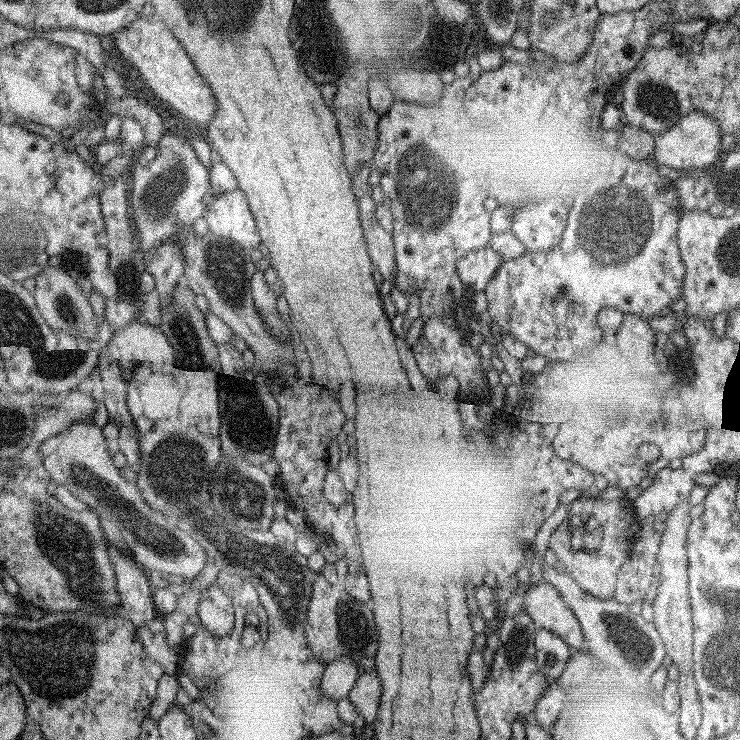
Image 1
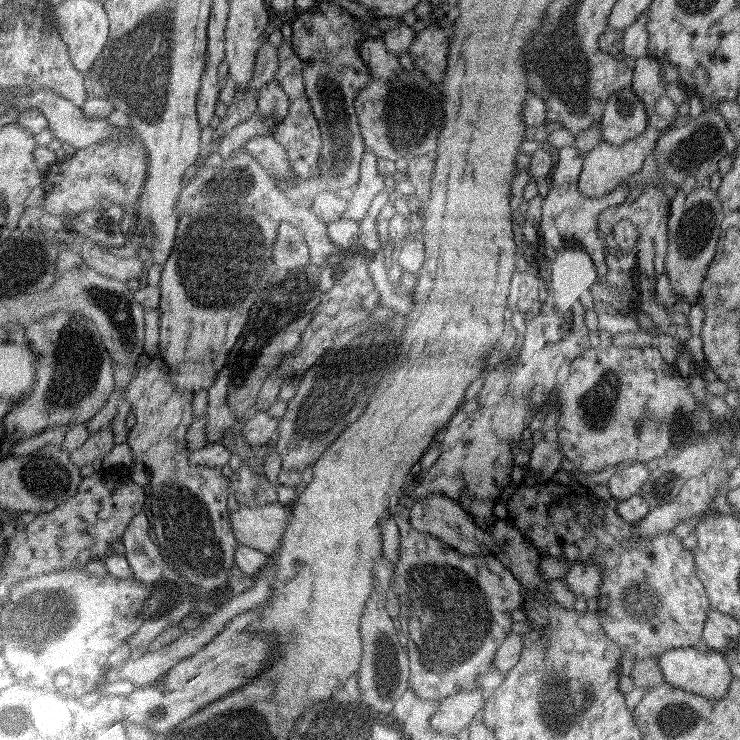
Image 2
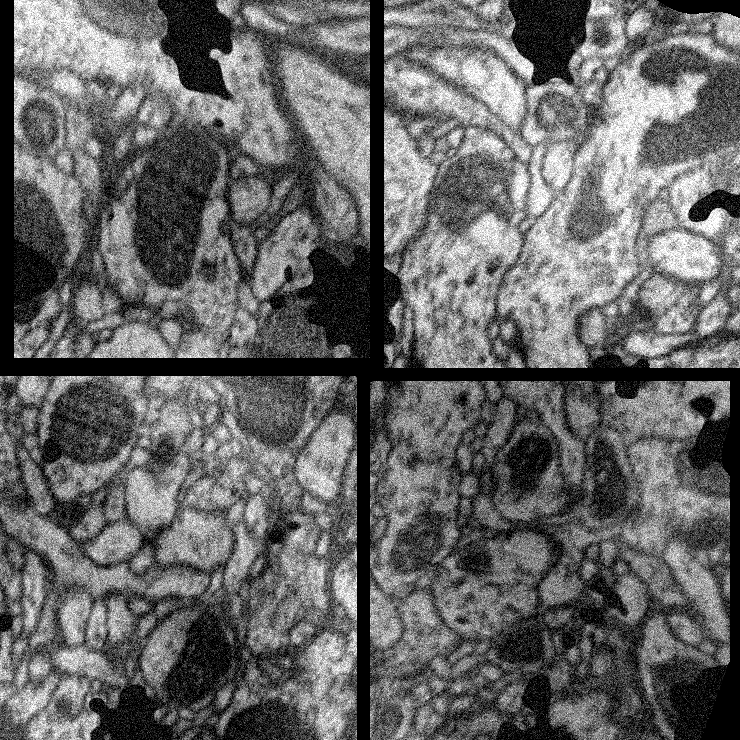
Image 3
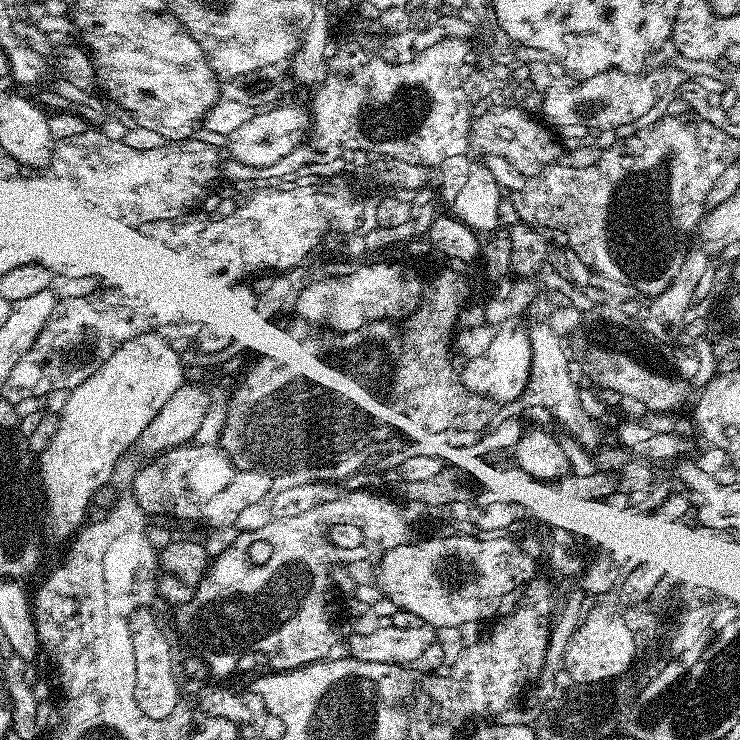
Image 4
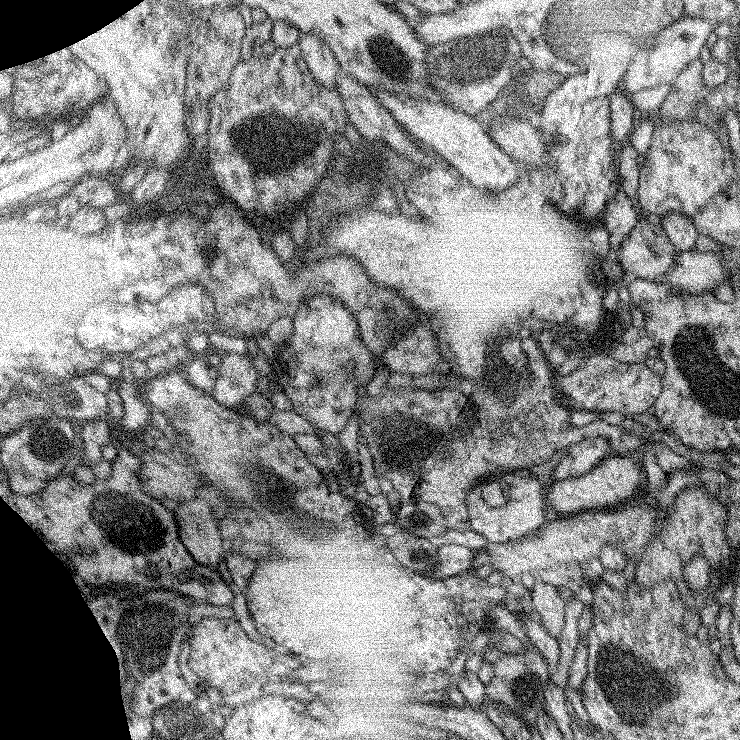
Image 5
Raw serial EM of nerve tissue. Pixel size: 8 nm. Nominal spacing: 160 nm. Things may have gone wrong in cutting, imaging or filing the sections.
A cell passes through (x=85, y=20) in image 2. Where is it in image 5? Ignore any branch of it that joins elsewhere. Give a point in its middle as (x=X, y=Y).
(x=271, y=736)

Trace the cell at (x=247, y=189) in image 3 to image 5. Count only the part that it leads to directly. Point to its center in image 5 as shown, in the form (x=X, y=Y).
(x=238, y=381)

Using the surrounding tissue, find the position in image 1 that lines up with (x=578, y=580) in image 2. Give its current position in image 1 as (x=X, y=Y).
(x=551, y=239)

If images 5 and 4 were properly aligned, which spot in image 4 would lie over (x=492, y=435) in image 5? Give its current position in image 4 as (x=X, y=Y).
(x=400, y=317)

